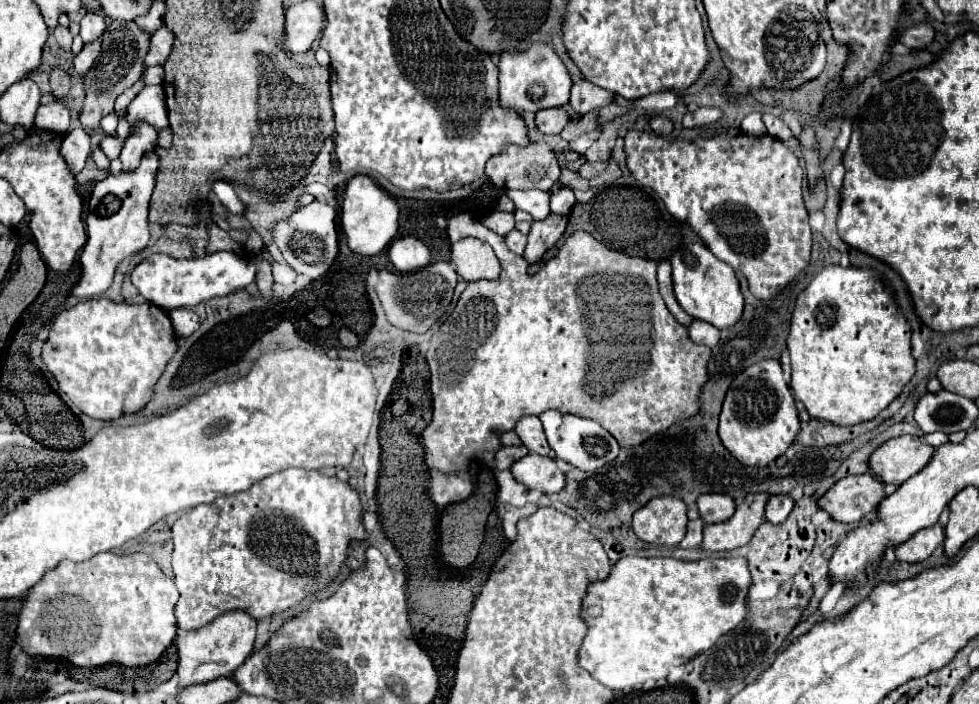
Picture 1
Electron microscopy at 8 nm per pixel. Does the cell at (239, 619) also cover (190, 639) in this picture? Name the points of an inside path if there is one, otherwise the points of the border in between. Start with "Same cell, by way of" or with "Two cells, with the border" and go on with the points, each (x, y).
Same cell, by way of (216, 634)

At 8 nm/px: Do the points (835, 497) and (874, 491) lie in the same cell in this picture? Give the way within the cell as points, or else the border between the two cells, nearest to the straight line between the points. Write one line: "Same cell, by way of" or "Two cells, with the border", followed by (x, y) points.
Same cell, by way of (850, 491)

